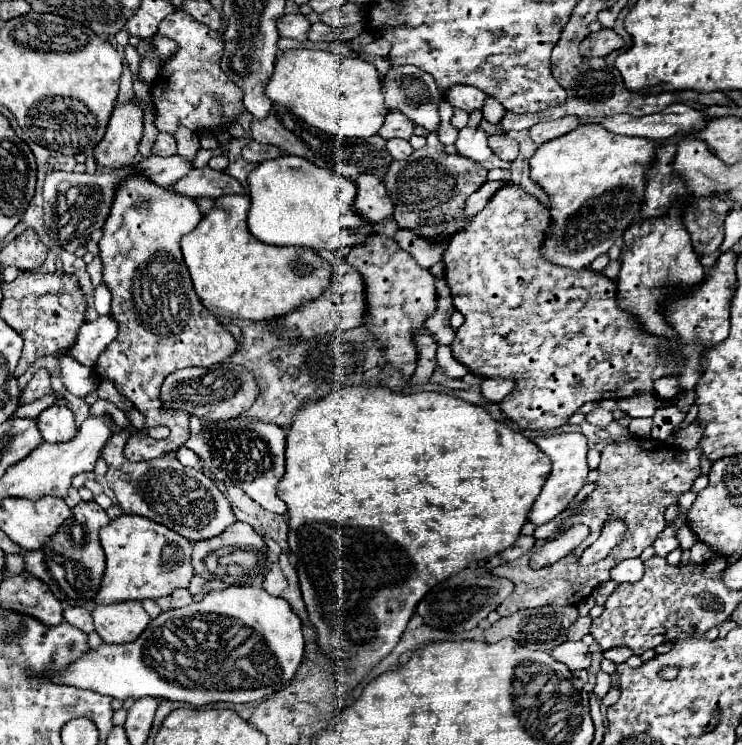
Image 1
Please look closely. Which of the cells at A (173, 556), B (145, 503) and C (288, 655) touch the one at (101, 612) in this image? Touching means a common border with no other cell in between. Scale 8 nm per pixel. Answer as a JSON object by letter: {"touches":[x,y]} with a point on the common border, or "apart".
{"A":{"touches":[117,602]},"B":"apart","C":{"touches":[130,641]}}

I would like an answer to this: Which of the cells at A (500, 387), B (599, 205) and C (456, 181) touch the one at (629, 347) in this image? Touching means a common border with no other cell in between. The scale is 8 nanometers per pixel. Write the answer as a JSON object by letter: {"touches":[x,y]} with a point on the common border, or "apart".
{"A":{"touches":[503,378]},"B":{"touches":[550,261]},"C":{"touches":[460,231]}}

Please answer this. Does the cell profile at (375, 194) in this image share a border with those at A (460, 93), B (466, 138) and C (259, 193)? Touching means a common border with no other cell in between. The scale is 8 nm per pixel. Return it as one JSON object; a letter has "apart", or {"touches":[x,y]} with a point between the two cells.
{"A":"apart","B":"apart","C":{"touches":[355,211]}}

